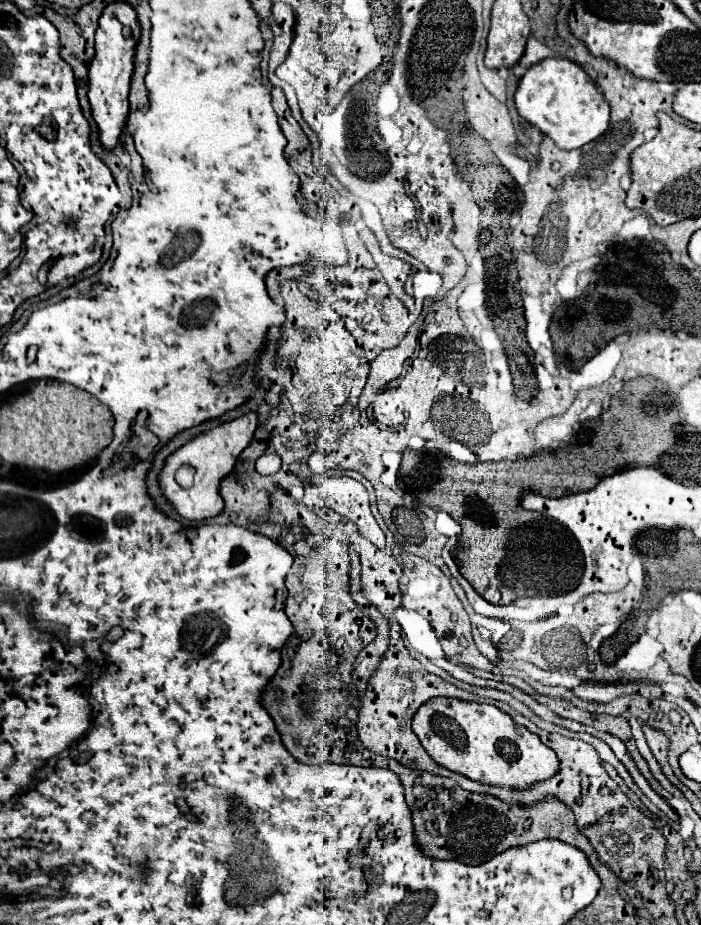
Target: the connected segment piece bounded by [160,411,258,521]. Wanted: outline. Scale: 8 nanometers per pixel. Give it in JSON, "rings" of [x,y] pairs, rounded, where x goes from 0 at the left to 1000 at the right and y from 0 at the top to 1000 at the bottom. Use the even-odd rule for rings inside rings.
{"rings":[[[359,444],[359,446],[354,446],[342,453],[311,459],[308,464],[300,464],[300,466],[277,472],[274,477],[268,477],[265,481],[260,481],[251,490],[245,490],[240,494],[240,498],[237,498],[237,503],[228,511],[228,526],[260,559],[265,559],[271,563],[288,563],[288,561],[308,559],[311,555],[317,555],[320,544],[317,544],[317,537],[314,537],[314,518],[320,518],[322,514],[331,511],[331,505],[337,503],[337,496],[362,475],[365,459],[368,459],[368,451]],[[260,503],[271,503],[271,505],[277,505],[277,509],[282,505],[282,511],[277,511],[277,522],[268,529],[257,526],[248,518],[251,509]]]}

